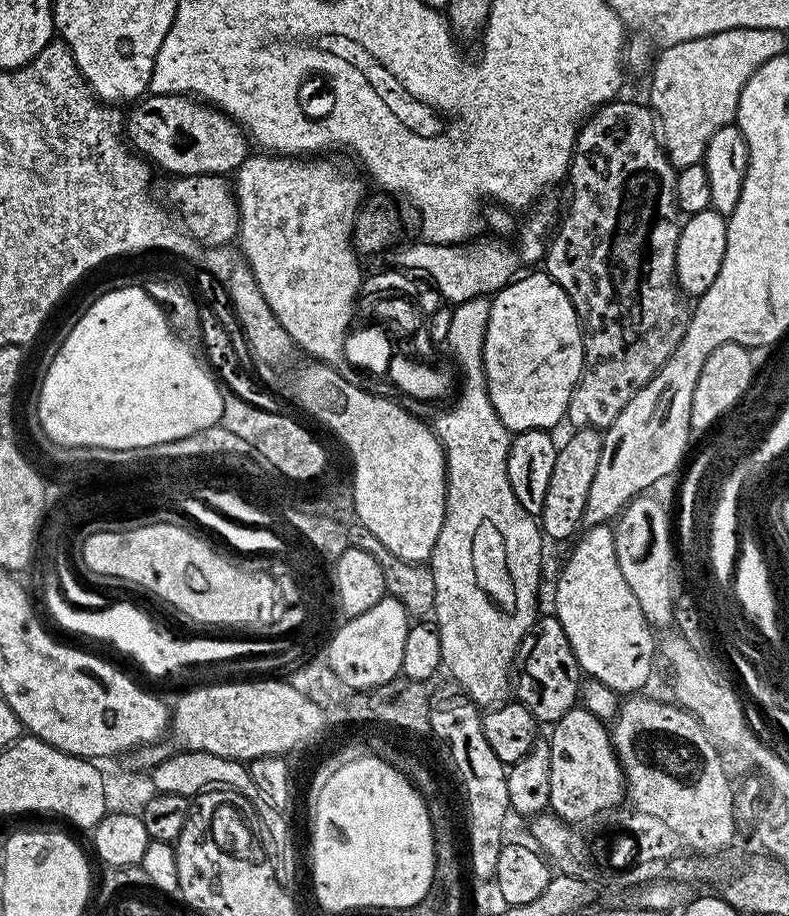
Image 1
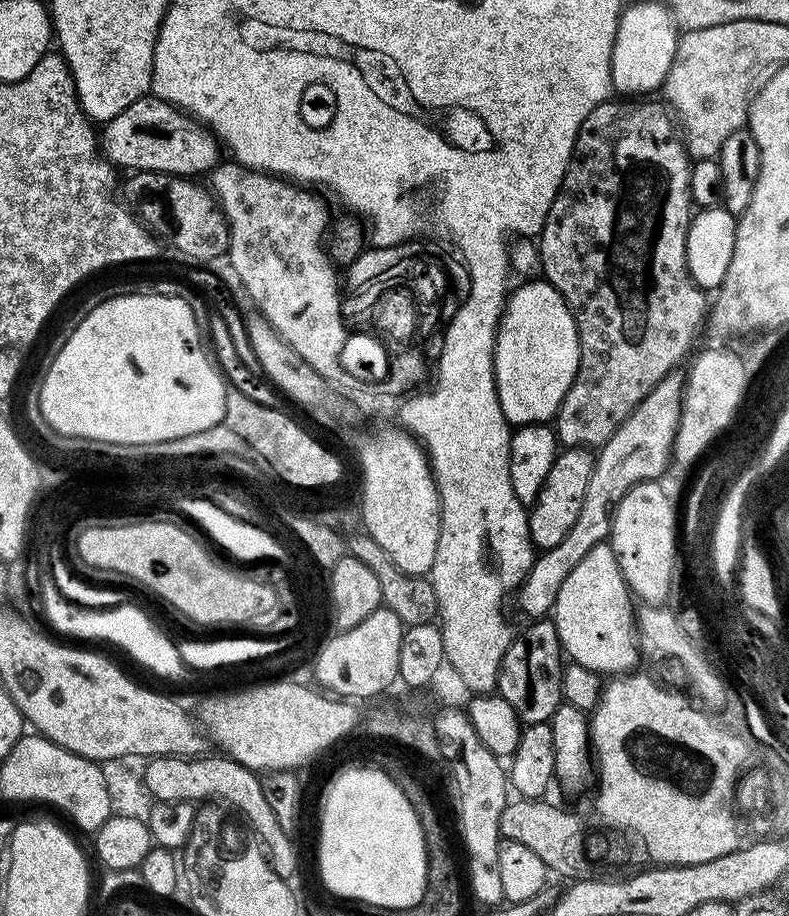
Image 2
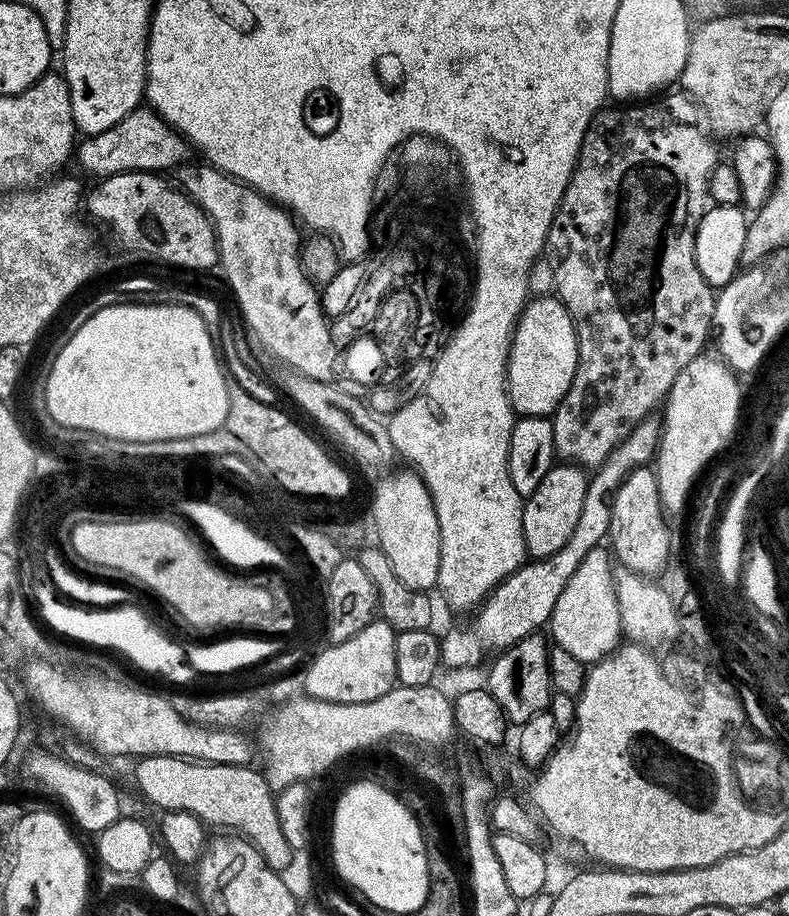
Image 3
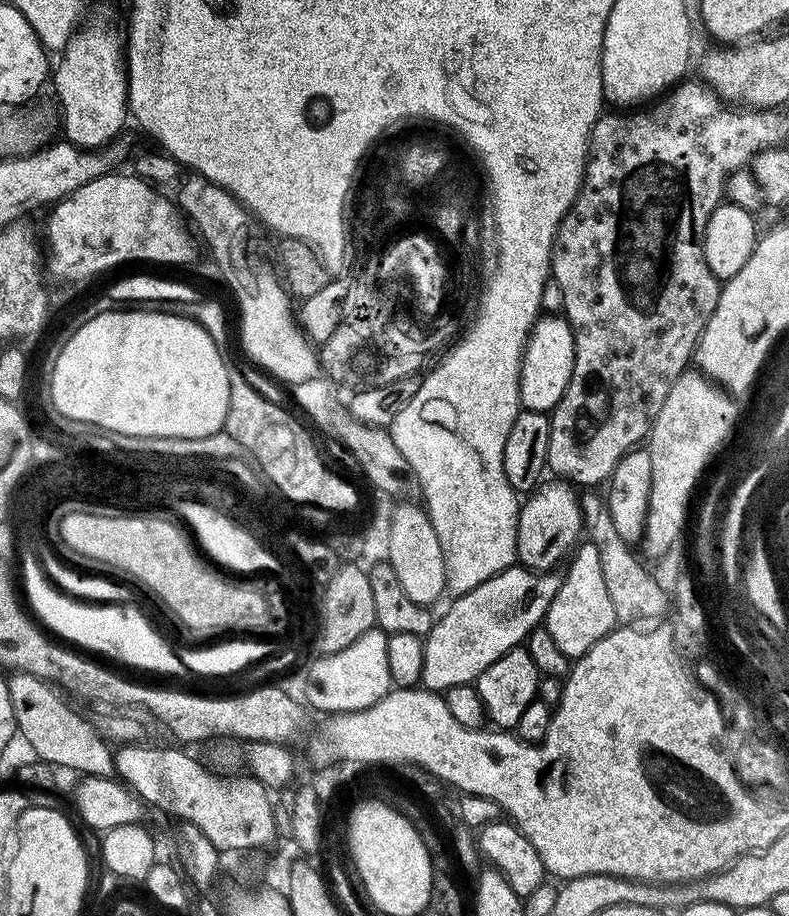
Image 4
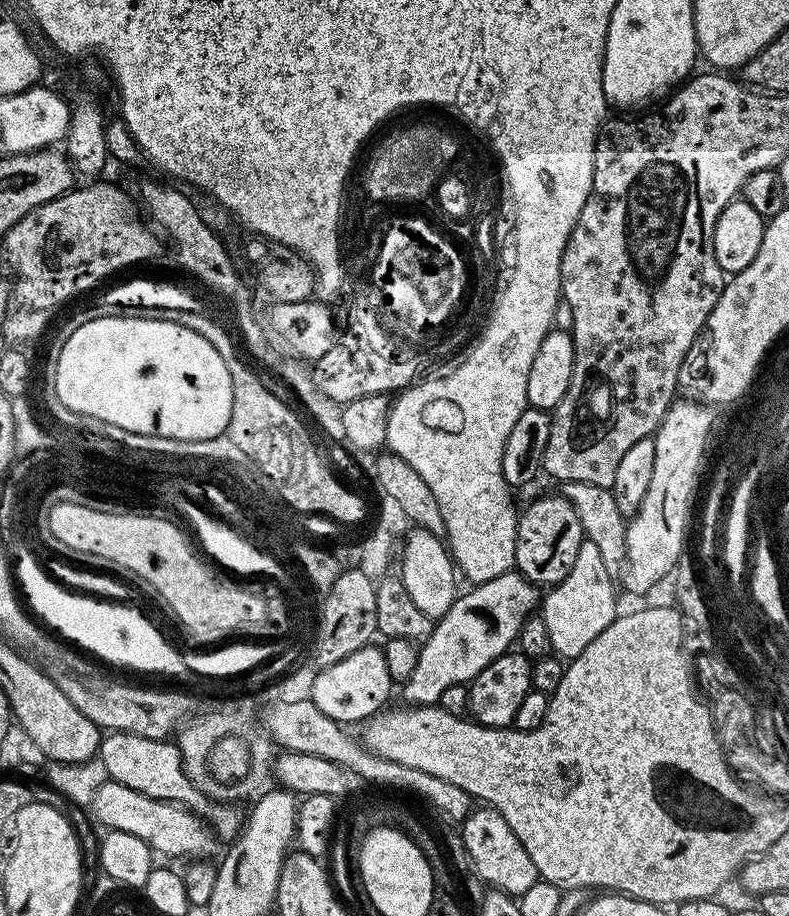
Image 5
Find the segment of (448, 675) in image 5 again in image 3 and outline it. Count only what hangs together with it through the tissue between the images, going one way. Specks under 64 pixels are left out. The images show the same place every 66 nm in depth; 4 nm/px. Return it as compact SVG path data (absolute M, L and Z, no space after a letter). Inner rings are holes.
M656 418L643 420L625 440L616 447L603 464L591 473L588 489L586 490L586 502L582 506L582 514L578 517L578 526L574 526L574 534L566 541L566 546L558 550L558 554L550 554L541 560L533 559L531 562L521 564L514 574L510 574L496 587L493 592L489 592L483 604L475 609L472 621L464 629L452 628L448 633L443 634L440 640L440 658L443 667L446 668L472 668L487 652L495 653L517 644L522 638L531 636L541 631L540 627L547 625L554 614L554 606L558 603L558 597L562 595L562 590L566 590L566 582L570 582L570 577L574 575L574 570L578 570L578 565L590 550L601 547L605 543L608 527L610 526L610 514L612 513L612 495L618 490L618 486L623 480L634 471L635 468L643 468L653 463L657 448L660 442L661 421Z

